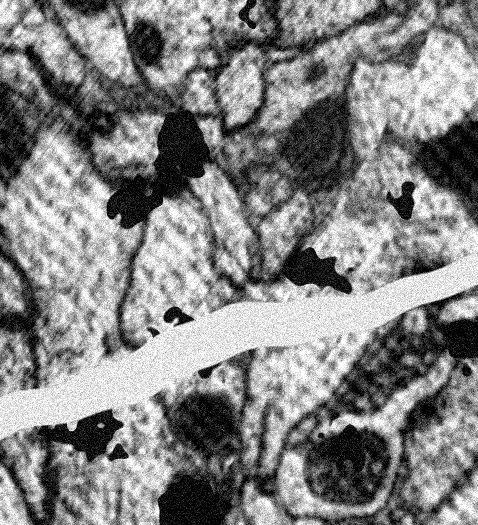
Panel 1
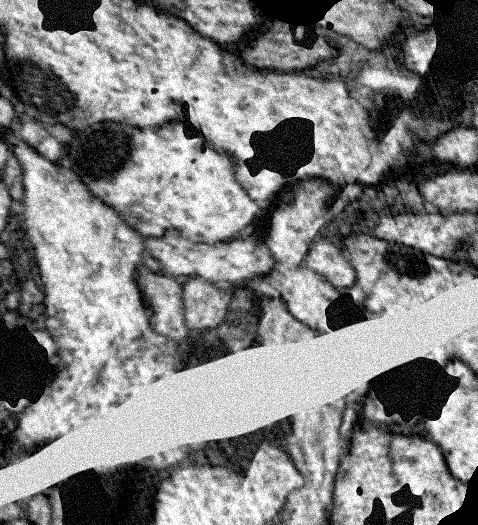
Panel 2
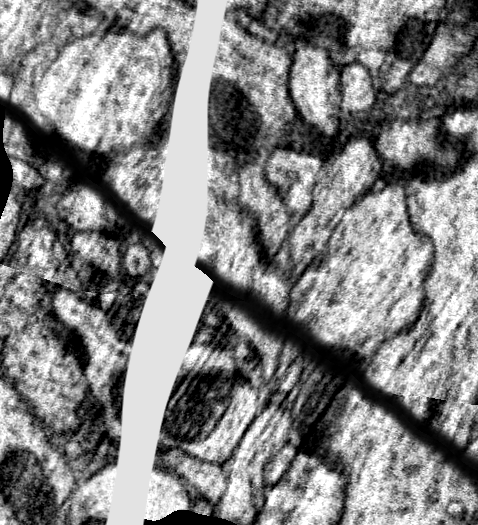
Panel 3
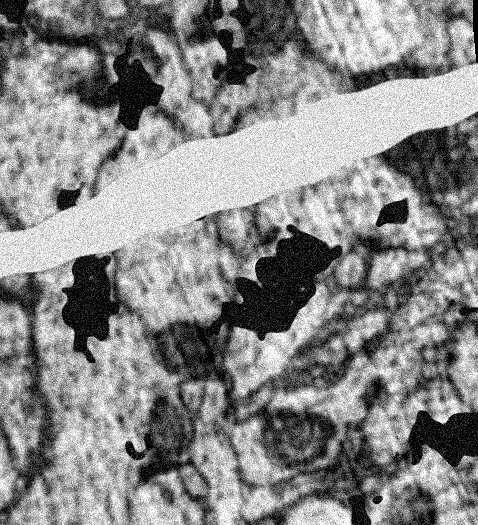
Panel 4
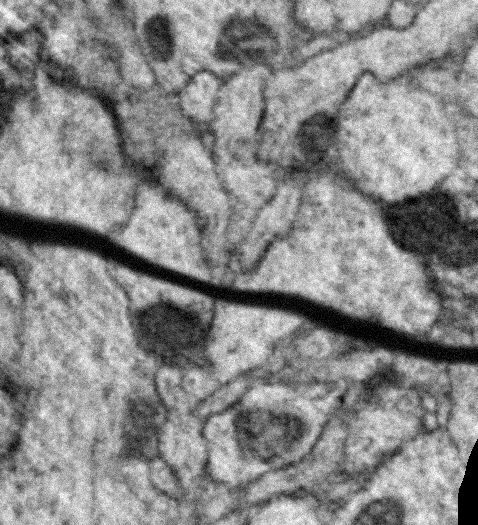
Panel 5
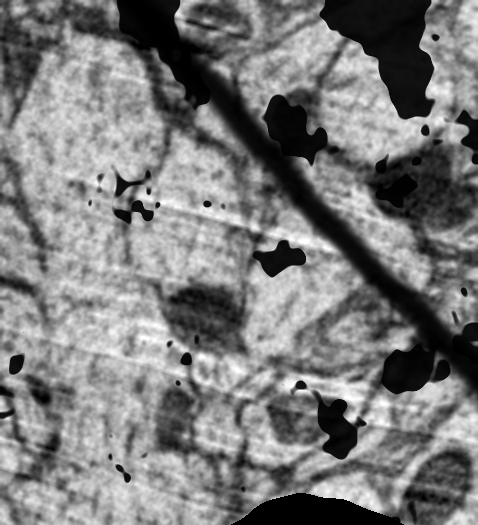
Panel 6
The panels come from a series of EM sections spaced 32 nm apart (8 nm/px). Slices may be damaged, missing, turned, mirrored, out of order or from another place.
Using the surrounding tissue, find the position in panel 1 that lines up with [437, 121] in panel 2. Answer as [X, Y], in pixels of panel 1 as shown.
[15, 103]

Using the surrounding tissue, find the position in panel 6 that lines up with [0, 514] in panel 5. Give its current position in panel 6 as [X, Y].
[44, 511]

